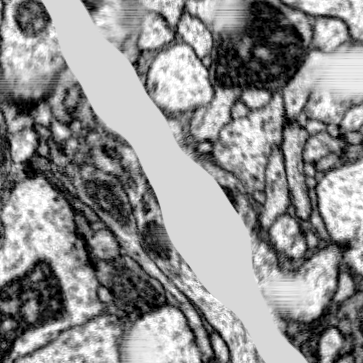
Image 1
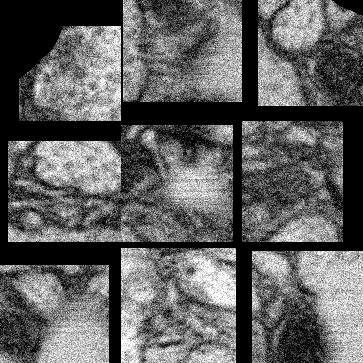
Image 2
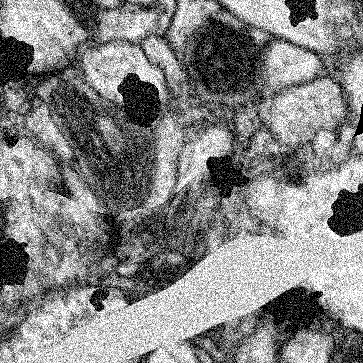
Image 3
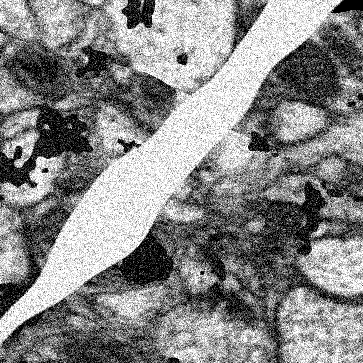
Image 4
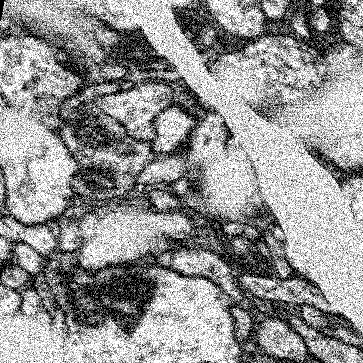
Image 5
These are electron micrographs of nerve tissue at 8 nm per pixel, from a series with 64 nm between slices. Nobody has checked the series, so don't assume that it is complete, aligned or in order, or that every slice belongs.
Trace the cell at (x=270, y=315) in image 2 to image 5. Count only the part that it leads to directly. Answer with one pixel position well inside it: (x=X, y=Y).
(x=70, y=240)

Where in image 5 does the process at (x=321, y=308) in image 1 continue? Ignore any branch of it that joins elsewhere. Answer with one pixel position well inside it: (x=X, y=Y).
(x=274, y=338)

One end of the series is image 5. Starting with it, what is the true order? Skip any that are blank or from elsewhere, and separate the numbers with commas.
5, 4, 3, 2, 1

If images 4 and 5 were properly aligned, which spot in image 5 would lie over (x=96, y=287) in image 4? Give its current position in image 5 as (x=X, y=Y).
(x=102, y=116)

